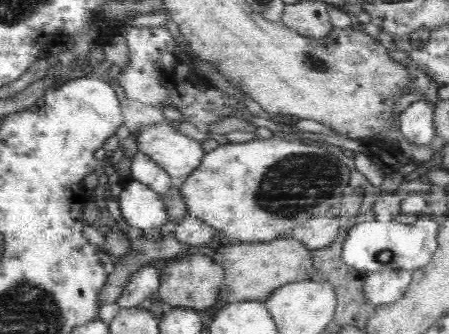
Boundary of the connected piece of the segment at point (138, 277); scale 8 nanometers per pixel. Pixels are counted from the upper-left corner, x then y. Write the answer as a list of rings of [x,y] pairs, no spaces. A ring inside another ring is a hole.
[[[154,266],[139,268],[129,277],[116,303],[122,309],[137,307],[147,298],[155,297],[159,290],[158,286],[160,286],[160,272]]]

